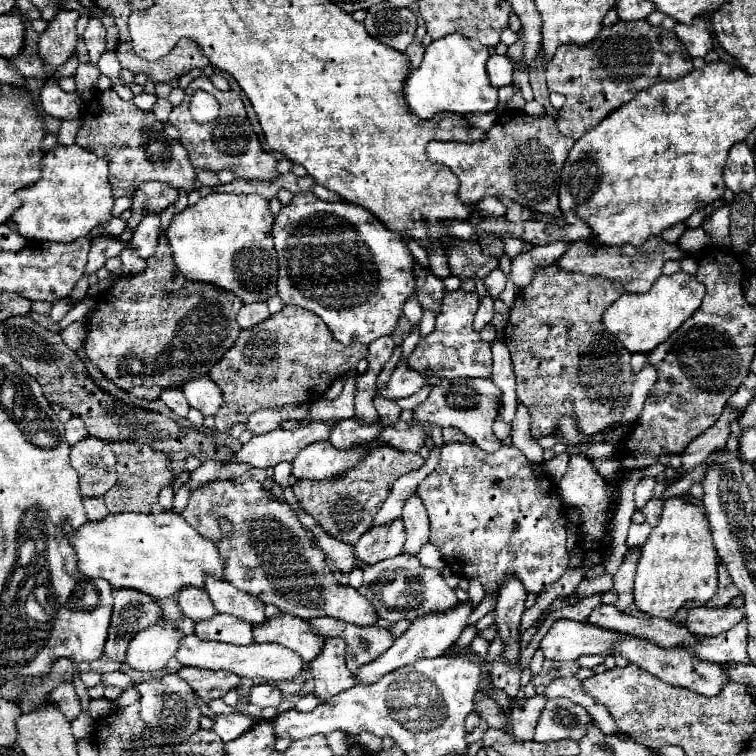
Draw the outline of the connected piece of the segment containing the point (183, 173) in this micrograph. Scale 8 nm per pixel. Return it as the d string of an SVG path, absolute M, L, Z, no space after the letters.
M105 92L85 104L81 120L83 126L75 144L109 160L109 182L113 188L135 190L147 180L161 180L173 184L177 190L195 190L195 170L185 148L167 136L165 126L155 120L153 112L139 110L133 102L121 100L115 92Z

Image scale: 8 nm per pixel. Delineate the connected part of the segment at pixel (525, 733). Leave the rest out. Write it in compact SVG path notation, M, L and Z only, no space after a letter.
M535 694L533 698L513 700L511 728L519 740L533 740L533 732L535 732L537 720L545 708L545 702L547 702L547 698L541 694Z

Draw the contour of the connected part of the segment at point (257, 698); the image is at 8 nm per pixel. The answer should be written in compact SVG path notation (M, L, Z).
M259 684L259 686L253 686L249 690L249 702L259 706L259 708L265 708L265 706L279 706L283 700L283 694L279 688L271 686L271 684Z

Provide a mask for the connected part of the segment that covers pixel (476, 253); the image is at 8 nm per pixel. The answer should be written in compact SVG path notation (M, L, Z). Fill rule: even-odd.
M459 240L455 246L451 246L449 254L449 266L451 274L465 280L465 278L485 278L493 268L485 268L487 264L497 266L495 256L483 254L479 242L467 242Z

